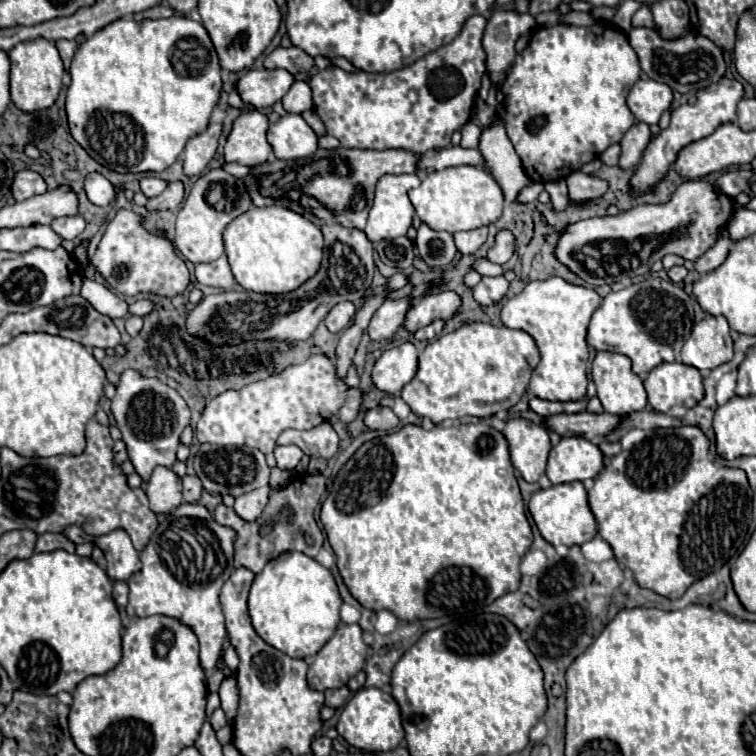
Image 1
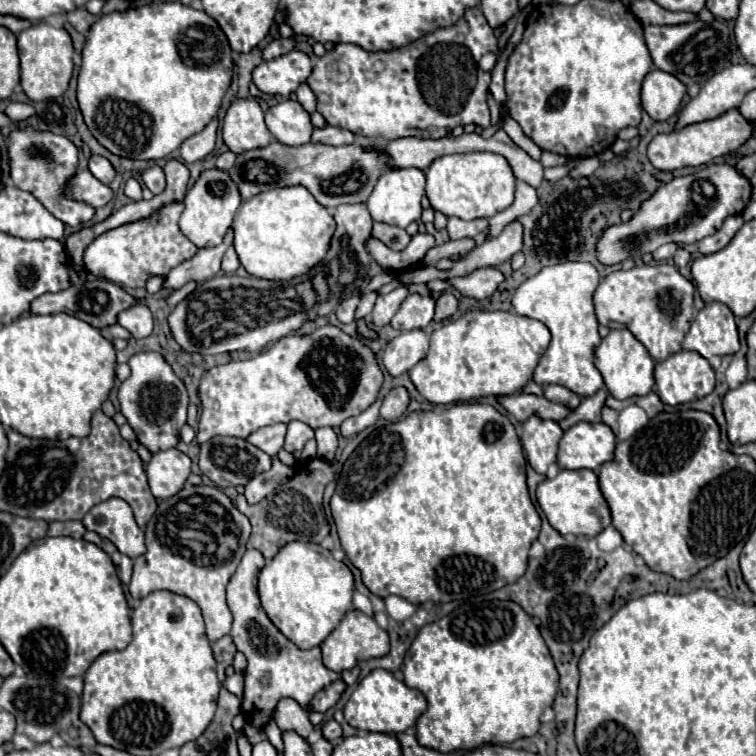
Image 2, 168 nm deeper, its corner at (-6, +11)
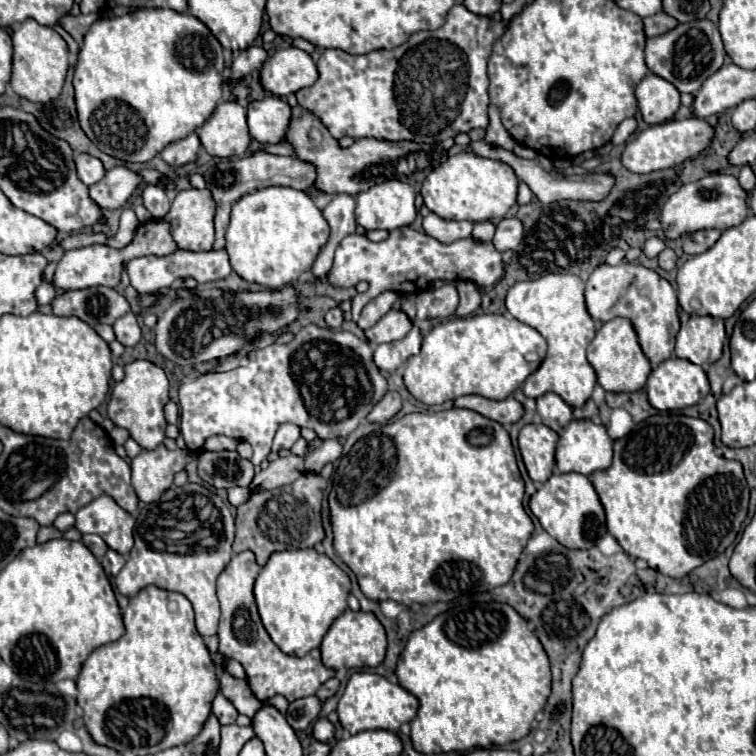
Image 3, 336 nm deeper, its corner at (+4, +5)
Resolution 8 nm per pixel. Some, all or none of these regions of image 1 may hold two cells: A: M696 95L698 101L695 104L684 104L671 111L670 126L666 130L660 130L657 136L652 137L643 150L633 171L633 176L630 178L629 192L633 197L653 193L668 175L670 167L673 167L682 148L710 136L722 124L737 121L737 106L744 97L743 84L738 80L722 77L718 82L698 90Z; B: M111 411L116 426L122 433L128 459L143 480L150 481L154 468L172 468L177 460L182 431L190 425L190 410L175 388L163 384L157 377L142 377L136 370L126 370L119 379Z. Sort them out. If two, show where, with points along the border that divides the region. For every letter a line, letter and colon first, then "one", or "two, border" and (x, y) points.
A: one
B: one

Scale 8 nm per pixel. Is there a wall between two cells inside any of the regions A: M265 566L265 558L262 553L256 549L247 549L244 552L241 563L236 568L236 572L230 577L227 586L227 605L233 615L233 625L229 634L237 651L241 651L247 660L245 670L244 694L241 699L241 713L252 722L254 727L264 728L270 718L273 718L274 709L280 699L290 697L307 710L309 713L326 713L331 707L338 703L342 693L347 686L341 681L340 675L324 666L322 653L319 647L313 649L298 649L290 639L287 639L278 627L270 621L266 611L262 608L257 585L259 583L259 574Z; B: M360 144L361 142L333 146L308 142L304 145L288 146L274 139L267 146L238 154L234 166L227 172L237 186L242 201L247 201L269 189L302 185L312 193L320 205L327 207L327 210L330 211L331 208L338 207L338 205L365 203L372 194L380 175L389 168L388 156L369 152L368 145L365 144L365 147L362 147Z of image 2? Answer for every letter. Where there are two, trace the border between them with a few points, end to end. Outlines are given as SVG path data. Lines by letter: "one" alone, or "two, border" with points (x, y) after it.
A: two, border (338, 679), (324, 686), (307, 703), (306, 708)
B: one

